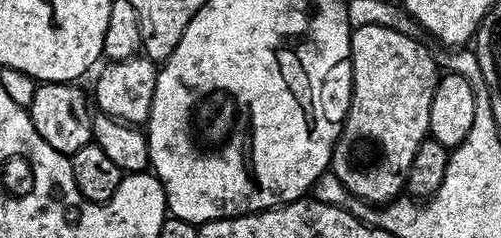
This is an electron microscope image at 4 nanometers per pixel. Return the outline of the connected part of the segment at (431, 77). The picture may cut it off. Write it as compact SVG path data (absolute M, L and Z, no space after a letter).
M377 24L351 31L351 107L335 140L329 170L363 202L386 204L400 197L413 156L429 136L429 108L441 74L435 71L434 56L419 41Z

